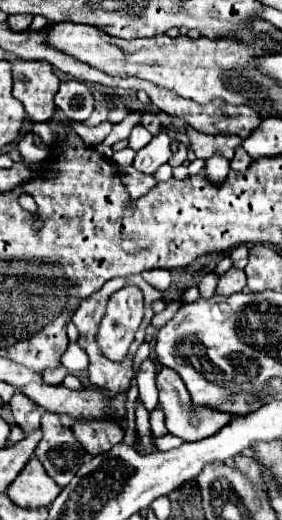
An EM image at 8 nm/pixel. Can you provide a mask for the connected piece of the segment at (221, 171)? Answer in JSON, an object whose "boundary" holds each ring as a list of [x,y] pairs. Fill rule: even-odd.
{"boundary":[[[213,156],[207,160],[205,164],[205,170],[207,170],[207,176],[213,180],[213,178],[219,178],[223,180],[229,172],[229,160],[223,158],[223,156]]]}

